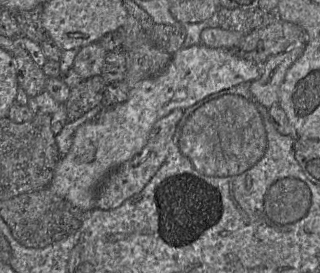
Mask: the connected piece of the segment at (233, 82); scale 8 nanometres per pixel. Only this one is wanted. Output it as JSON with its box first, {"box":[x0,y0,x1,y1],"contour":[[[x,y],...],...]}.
{"box":[48,44,262,212],"contour":[[[203,44],[181,48],[171,59],[166,69],[156,76],[139,82],[131,88],[125,102],[106,108],[99,115],[80,126],[73,138],[72,146],[68,153],[61,156],[53,179],[48,186],[59,197],[67,200],[83,212],[88,212],[96,207],[99,187],[105,177],[123,163],[138,155],[148,142],[150,132],[155,123],[175,109],[185,110],[206,97],[240,85],[252,82],[262,74],[261,64],[257,64],[238,54],[235,50],[209,48]]]}

